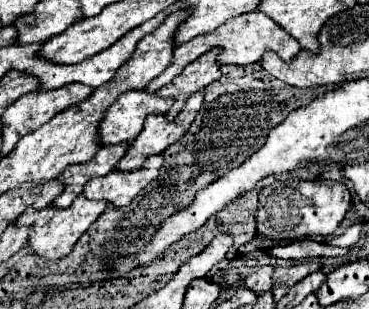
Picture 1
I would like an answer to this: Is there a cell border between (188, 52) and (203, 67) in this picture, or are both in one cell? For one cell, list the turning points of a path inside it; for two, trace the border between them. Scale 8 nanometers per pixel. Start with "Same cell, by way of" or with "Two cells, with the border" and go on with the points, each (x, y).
Two cells, with the border (156, 93), (161, 87), (164, 87), (177, 77), (179, 73), (182, 73), (185, 67), (188, 67), (203, 53), (206, 53)

